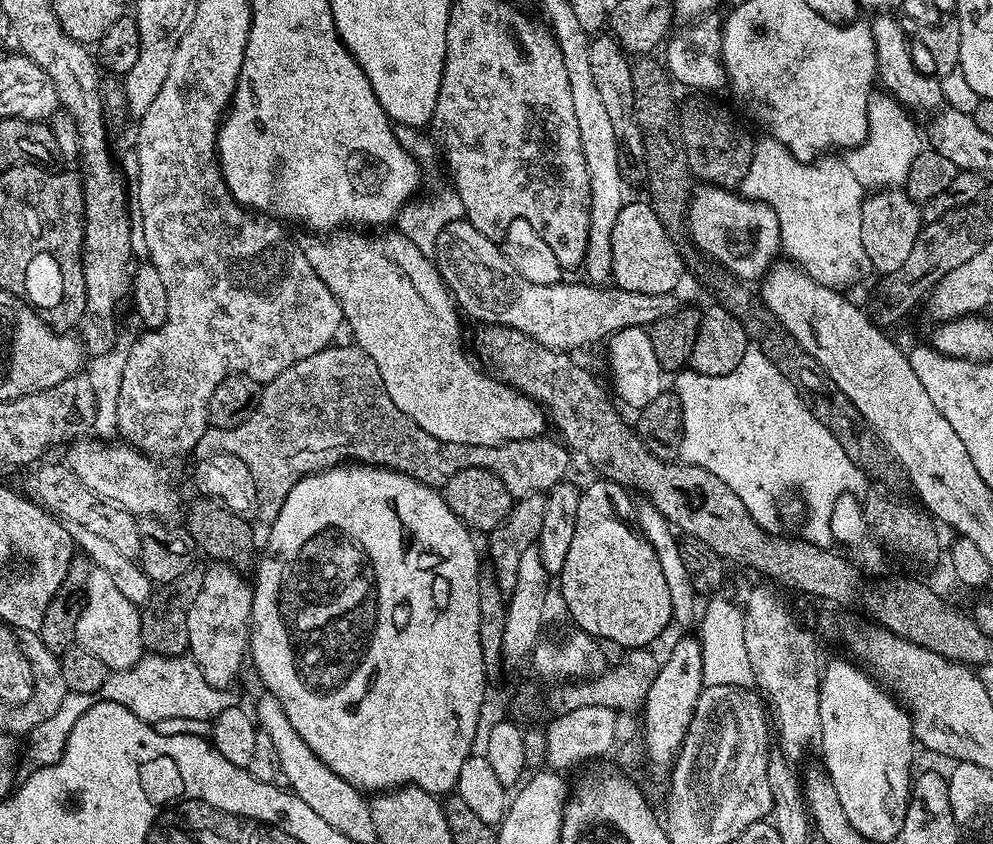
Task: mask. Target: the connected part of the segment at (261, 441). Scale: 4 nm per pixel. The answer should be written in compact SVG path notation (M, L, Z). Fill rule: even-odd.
M329 346L321 352L310 354L294 366L282 370L273 380L263 385L258 402L258 410L242 422L242 426L234 426L230 430L209 428L204 431L200 441L196 443L194 452L197 457L208 456L212 452L234 454L246 462L250 469L250 478L254 478L256 487L256 507L258 516L271 526L282 510L282 502L294 490L294 486L303 476L311 476L313 472L324 472L327 468L343 466L349 462L374 464L393 472L401 472L418 482L428 484L437 490L443 489L444 483L458 470L467 468L485 468L498 478L502 478L502 486L510 490L513 498L529 496L543 492L547 494L554 485L561 483L568 472L568 456L570 452L559 439L536 437L533 440L519 440L509 444L500 444L497 448L479 448L465 444L444 444L438 438L426 434L394 402L390 402L390 394L386 394L382 378L378 374L378 366L369 356L355 346L336 348Z

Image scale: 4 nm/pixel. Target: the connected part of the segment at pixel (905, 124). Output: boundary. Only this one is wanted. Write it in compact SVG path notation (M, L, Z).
M884 90L873 91L868 97L868 133L859 148L849 148L843 153L844 167L858 178L861 189L879 190L889 186L903 185L910 174L914 158L922 150L920 132L911 120L909 109Z

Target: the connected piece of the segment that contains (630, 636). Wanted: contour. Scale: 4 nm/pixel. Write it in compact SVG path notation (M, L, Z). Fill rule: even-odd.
M596 478L596 481L588 489L585 487L581 491L580 501L578 502L578 522L574 522L574 539L570 542L570 551L566 554L566 562L562 566L560 573L558 573L560 596L564 599L564 604L568 607L569 614L572 615L573 625L601 642L609 640L610 643L617 644L620 650L652 646L652 643L667 630L668 624L671 625L673 623L670 589L667 588L666 578L662 575L662 564L658 562L658 554L654 554L650 542L646 542L639 531L629 523L634 516L634 506L628 496L630 496L629 489L625 488L623 484L615 484L613 480L605 480L603 478Z

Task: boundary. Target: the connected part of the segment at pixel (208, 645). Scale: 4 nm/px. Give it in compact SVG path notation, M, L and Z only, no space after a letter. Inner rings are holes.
M216 562L211 567L204 572L202 590L198 590L186 618L188 652L210 686L228 690L250 652L253 585L228 564Z

